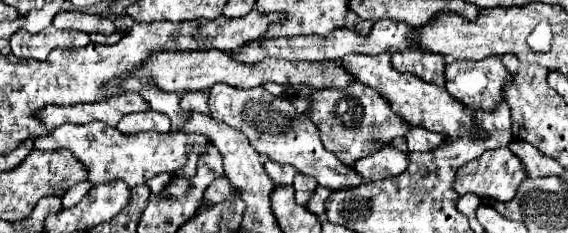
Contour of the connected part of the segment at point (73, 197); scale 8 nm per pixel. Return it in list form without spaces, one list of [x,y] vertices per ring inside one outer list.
[[[81,182],[81,184],[75,184],[67,194],[63,194],[63,206],[67,208],[67,206],[73,206],[73,204],[77,204],[87,192],[91,190],[91,186],[87,184],[87,182]]]

